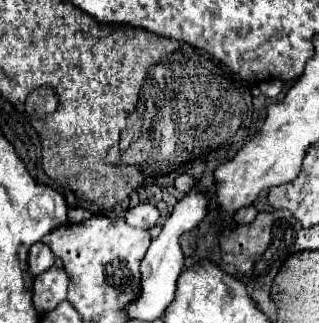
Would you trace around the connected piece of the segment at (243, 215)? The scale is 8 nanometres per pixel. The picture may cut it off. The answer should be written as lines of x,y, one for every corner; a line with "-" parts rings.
253,205
251,207
243,207
243,209
235,211
235,223
247,225
247,223
251,223
255,219
255,215
257,215
257,209

